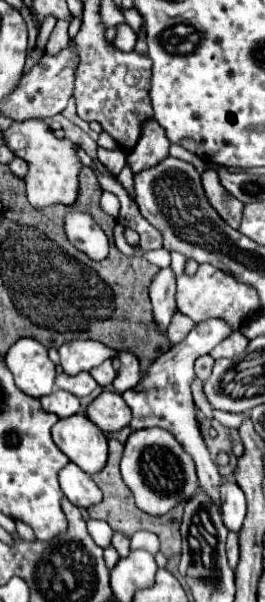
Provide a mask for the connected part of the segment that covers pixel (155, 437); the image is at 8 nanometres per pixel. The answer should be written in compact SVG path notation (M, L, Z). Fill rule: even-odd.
M162 428L132 432L126 442L120 470L124 482L136 498L136 506L154 516L170 512L180 502L188 502L198 488L194 460L190 458L190 454L186 454L186 450L182 450L182 444Z

